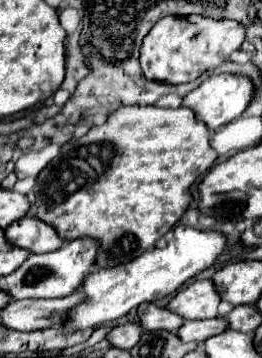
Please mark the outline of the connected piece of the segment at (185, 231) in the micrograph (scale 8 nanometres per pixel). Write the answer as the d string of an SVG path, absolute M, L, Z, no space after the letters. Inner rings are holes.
M177 224L173 232L175 232L173 240L165 248L151 248L141 256L137 256L135 260L127 264L119 264L115 268L93 268L83 284L87 302L79 304L69 312L63 332L95 328L101 322L109 322L125 316L131 308L137 308L143 302L155 302L165 298L167 294L181 288L189 278L211 268L227 248L227 236L223 232L215 232L215 230L205 232L183 224Z

